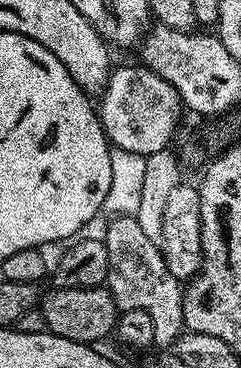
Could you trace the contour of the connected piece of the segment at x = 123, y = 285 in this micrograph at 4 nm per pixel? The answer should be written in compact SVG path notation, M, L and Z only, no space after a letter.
M137 216L115 217L109 222L104 240L108 251L108 275L105 288L109 289L112 299L119 310L148 311L156 327L155 346L165 347L181 337L183 286L168 271L161 248L140 227Z

